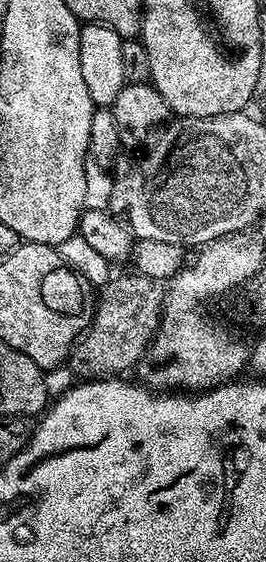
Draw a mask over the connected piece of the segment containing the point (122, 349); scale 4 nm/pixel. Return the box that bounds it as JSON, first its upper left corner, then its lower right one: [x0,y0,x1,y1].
[67,271,166,379]

